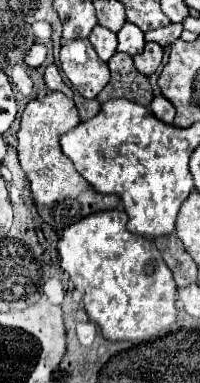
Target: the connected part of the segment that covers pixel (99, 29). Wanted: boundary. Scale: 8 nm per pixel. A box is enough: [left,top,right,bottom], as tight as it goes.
[88,25,118,61]

